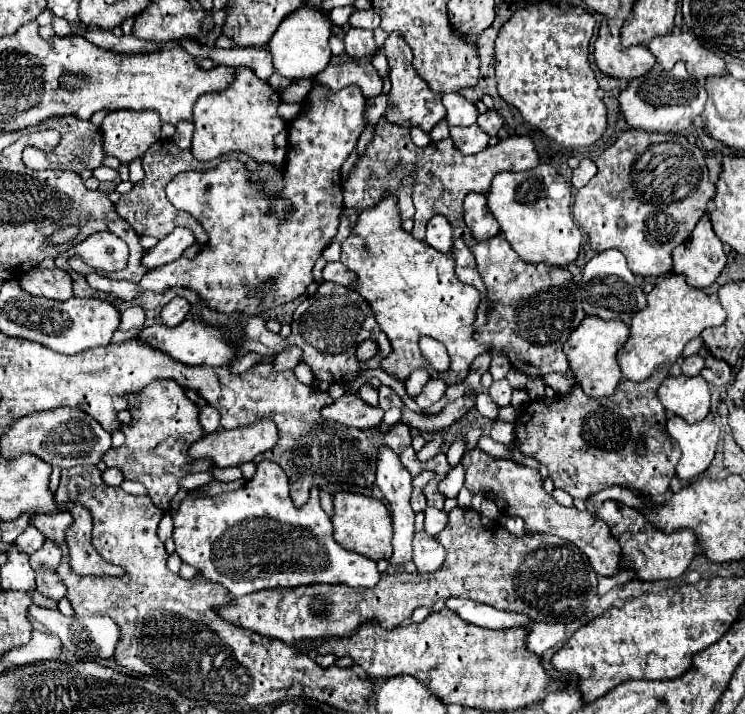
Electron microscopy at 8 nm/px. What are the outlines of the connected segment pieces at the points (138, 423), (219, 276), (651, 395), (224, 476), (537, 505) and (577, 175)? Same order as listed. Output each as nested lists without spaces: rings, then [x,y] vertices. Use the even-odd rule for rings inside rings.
[[[161,381],[161,383],[151,383],[149,387],[145,387],[141,393],[129,395],[129,407],[133,411],[133,425],[125,427],[123,425],[123,433],[125,433],[125,443],[119,449],[109,449],[103,455],[103,461],[107,467],[117,467],[125,479],[133,479],[145,485],[149,497],[153,499],[153,503],[157,503],[157,507],[161,507],[163,511],[169,509],[169,501],[175,497],[175,493],[179,491],[177,483],[181,477],[189,475],[189,473],[197,473],[197,471],[209,471],[213,467],[211,459],[193,459],[189,457],[189,447],[203,435],[203,429],[199,427],[199,409],[193,401],[189,401],[185,397],[185,391],[173,383],[173,381]]]
[[[313,83],[313,89],[309,91],[307,101],[305,101],[307,111],[301,117],[293,119],[287,127],[289,147],[287,147],[287,161],[285,161],[285,169],[283,169],[285,189],[283,189],[281,197],[293,201],[293,205],[295,205],[295,213],[293,213],[291,221],[279,223],[275,217],[267,215],[267,205],[271,199],[267,199],[263,193],[253,189],[253,185],[247,179],[247,169],[235,159],[223,161],[219,167],[205,171],[205,173],[199,173],[199,171],[181,173],[181,175],[173,177],[173,181],[167,185],[167,199],[173,207],[191,213],[195,219],[199,219],[203,223],[205,231],[209,233],[209,243],[203,247],[203,251],[191,261],[183,261],[183,257],[181,257],[169,265],[161,265],[161,267],[149,271],[139,283],[117,281],[117,279],[99,275],[99,273],[89,273],[87,275],[89,285],[99,291],[115,293],[123,301],[135,301],[143,291],[165,291],[167,287],[183,285],[183,287],[193,289],[201,299],[205,299],[209,303],[209,307],[213,307],[221,313],[241,311],[245,315],[259,315],[261,311],[269,311],[277,305],[295,301],[313,283],[311,269],[313,269],[315,261],[321,257],[323,249],[337,235],[339,217],[343,213],[343,189],[341,189],[339,169],[341,169],[343,161],[347,159],[347,155],[355,149],[357,139],[365,127],[363,125],[365,103],[367,101],[361,95],[361,87],[357,87],[357,85],[349,85],[341,91],[331,93],[325,87],[319,87],[317,83]],[[269,281],[275,283],[273,289],[259,293],[257,287],[263,283],[269,283]]]
[[[661,369],[641,383],[623,379],[615,395],[603,399],[587,397],[577,385],[571,395],[531,401],[515,421],[515,443],[523,455],[545,465],[555,487],[565,489],[571,497],[587,501],[591,495],[611,485],[621,485],[649,497],[661,497],[669,491],[675,465],[681,459],[677,441],[669,439],[665,431],[667,413],[657,397],[657,387],[669,375],[669,369]],[[639,435],[645,437],[645,457],[639,457],[633,449]]]
[[[227,467],[227,469],[213,469],[213,479],[215,481],[237,481],[241,477],[241,469],[239,467]]]
[[[481,449],[467,451],[461,465],[465,467],[465,487],[471,493],[485,493],[485,497],[495,497],[495,505],[503,515],[517,515],[525,521],[527,533],[547,533],[571,541],[591,559],[593,569],[601,577],[613,577],[623,571],[621,547],[609,533],[609,527],[605,527],[605,523],[601,523],[601,519],[597,519],[597,515],[591,511],[579,511],[575,507],[559,505],[543,489],[539,471],[513,463],[511,459],[495,459]]]
[[[583,159],[583,161],[579,163],[579,167],[573,169],[573,187],[575,187],[575,189],[583,187],[595,173],[597,173],[595,163],[593,163],[591,159]]]

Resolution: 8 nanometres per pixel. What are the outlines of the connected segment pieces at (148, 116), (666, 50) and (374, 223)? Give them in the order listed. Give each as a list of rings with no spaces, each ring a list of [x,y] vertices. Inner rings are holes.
[[[120,109],[111,111],[103,123],[103,147],[121,163],[143,157],[143,153],[161,139],[161,119],[156,111]]]
[[[689,33],[657,37],[653,39],[653,43],[649,43],[649,51],[655,55],[657,63],[665,71],[671,71],[677,61],[683,61],[687,65],[689,75],[693,75],[695,79],[719,77],[727,73],[725,61],[713,51],[699,45],[699,41]]]
[[[393,195],[359,215],[353,233],[341,245],[339,261],[357,275],[355,291],[371,305],[379,327],[391,341],[393,351],[381,361],[381,369],[397,381],[405,383],[415,369],[425,369],[431,379],[455,385],[467,377],[473,359],[491,349],[491,345],[477,343],[473,339],[473,323],[481,303],[479,291],[457,279],[451,255],[435,251],[425,241],[417,241],[401,229],[399,209]],[[445,321],[447,335],[445,327],[441,327]],[[419,335],[435,337],[447,345],[447,353],[451,357],[451,369],[447,373],[437,373],[425,361],[417,345]]]

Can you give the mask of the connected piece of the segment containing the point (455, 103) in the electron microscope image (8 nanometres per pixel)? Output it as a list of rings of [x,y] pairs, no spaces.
[[[443,95],[441,101],[445,103],[445,121],[449,125],[469,127],[477,121],[477,107],[469,103],[463,95]]]

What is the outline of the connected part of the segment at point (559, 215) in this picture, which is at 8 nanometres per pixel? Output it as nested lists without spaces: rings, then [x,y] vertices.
[[[537,165],[523,173],[497,173],[487,193],[489,209],[499,221],[503,237],[525,263],[563,267],[579,257],[581,231],[571,215],[571,187],[551,165]]]

